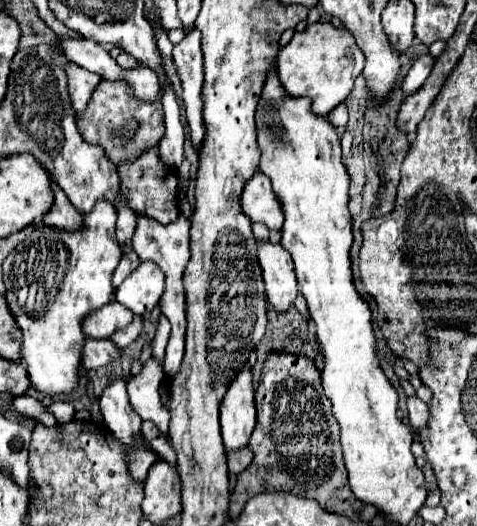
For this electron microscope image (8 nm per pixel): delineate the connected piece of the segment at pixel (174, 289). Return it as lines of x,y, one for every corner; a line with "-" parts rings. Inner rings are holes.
180,214
172,224
158,224
156,220
150,220
146,216
138,216
138,224
136,224
136,234
134,234
134,250
138,254
140,260
152,260
156,262
162,272
166,274
166,290
162,294
160,300
160,310
162,314
170,320
172,324
172,334
170,334
170,342
166,346
166,356
164,356
164,372
166,376
174,378
176,372
180,370
182,358
184,358
184,336
186,336
186,310
185,310
185,291
183,287
183,274
190,260
190,250
188,250
188,242
190,242
190,220

